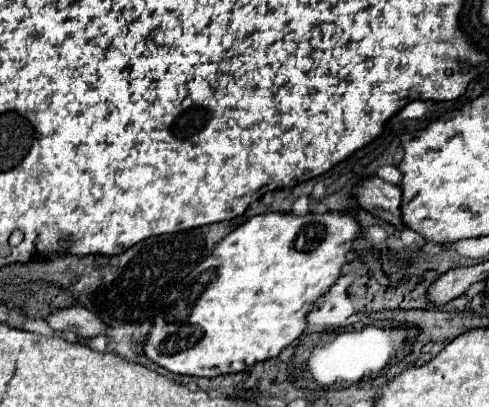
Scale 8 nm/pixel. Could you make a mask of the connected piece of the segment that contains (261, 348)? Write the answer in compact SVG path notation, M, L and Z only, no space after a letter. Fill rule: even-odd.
M266 212L250 218L220 240L212 254L170 292L166 310L154 316L152 332L144 342L146 358L172 374L216 378L278 356L304 332L306 314L340 278L340 268L346 264L346 254L358 230L358 222L348 214L294 216Z

